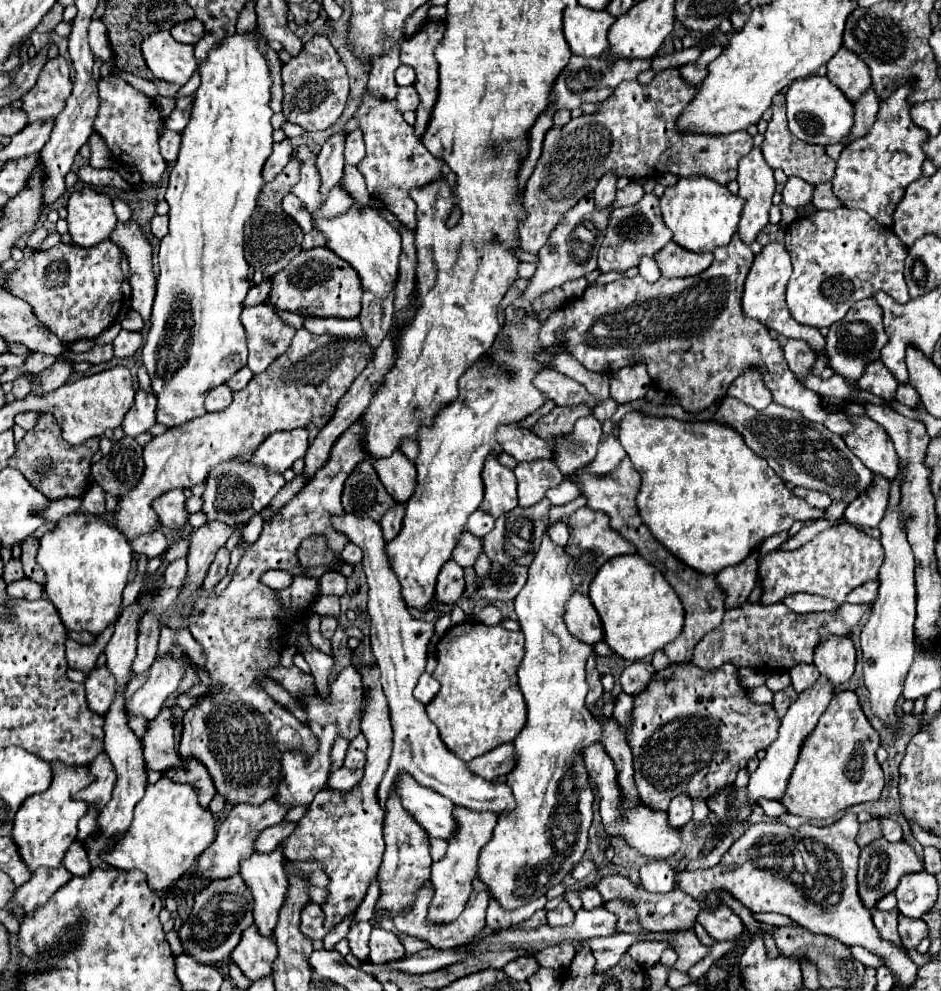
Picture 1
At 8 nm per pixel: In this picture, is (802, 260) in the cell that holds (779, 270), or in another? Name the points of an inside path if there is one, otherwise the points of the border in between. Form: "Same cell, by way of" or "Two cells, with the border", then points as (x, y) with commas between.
Two cells, with the border (784, 244), (792, 262), (792, 274), (786, 289), (786, 303), (790, 315), (799, 324), (819, 329)

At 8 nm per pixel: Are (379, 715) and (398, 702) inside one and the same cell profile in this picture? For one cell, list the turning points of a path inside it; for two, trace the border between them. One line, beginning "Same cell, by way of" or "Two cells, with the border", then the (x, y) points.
Two cells, with the border (374, 661), (381, 669), (380, 681), (388, 700), (393, 731), (392, 759), (387, 773), (379, 786), (378, 795)

